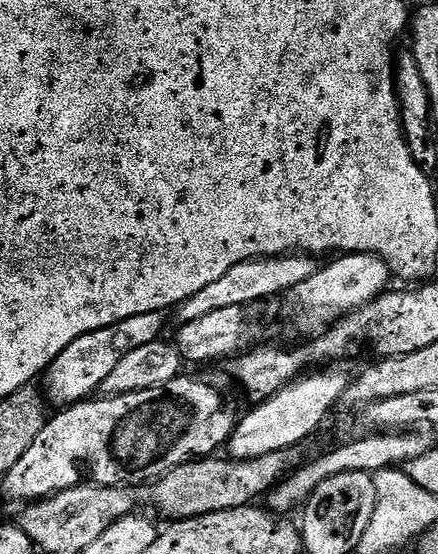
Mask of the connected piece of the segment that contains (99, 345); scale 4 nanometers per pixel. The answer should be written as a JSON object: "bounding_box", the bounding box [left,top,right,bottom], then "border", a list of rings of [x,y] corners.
{"bounding_box":[43,311,165,409],"border":[[[159,311],[139,313],[139,317],[127,317],[127,321],[83,333],[83,337],[71,341],[71,345],[67,345],[67,349],[63,349],[63,353],[59,353],[59,357],[55,357],[55,361],[51,361],[49,368],[43,372],[43,392],[48,406],[53,409],[72,407],[100,392],[103,381],[107,381],[115,365],[119,365],[119,361],[123,361],[131,349],[139,349],[139,345],[162,338],[165,318]]]}

